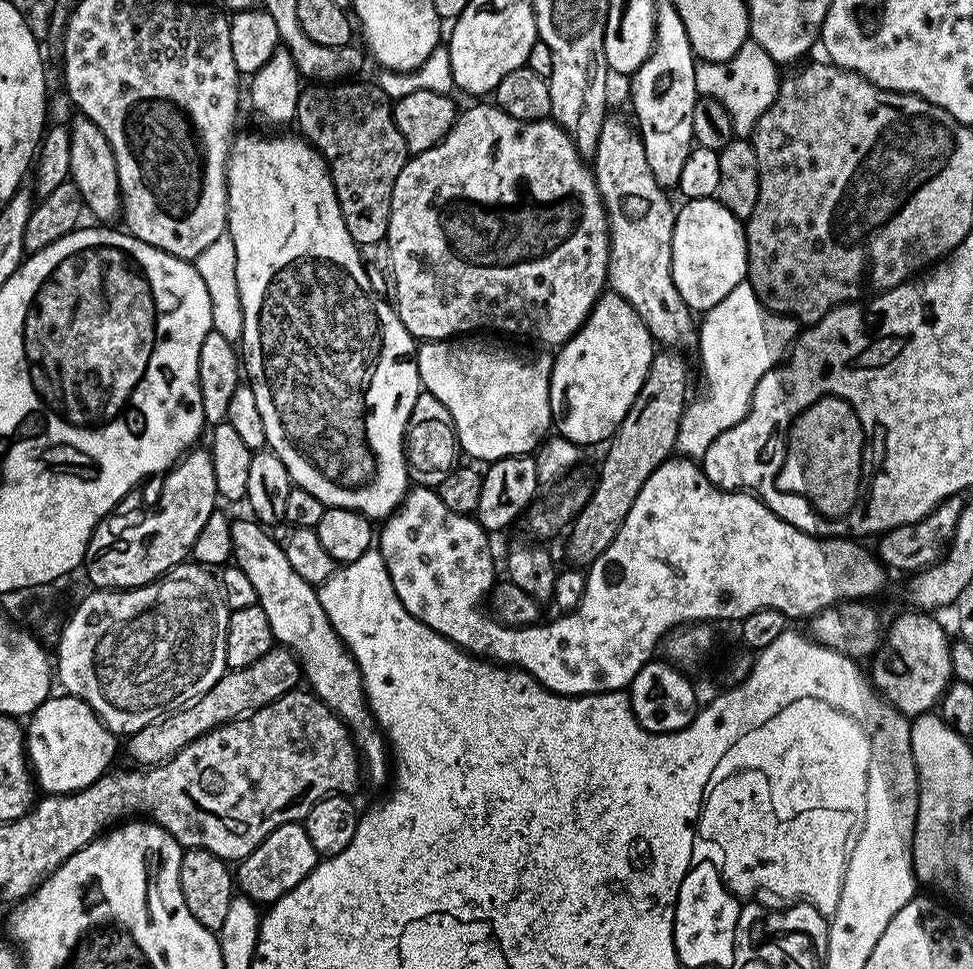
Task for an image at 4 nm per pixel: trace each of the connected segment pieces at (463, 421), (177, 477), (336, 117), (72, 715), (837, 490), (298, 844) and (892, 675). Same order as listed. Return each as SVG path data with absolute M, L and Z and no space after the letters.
M480 338L423 341L416 349L418 374L423 391L434 394L434 398L438 398L438 402L442 402L446 410L450 410L459 447L463 451L465 448L474 459L491 462L507 456L531 453L538 442L545 439L544 431L550 428L552 360L549 357L536 356L533 360L524 361L518 353L511 352L500 344L476 339Z
M193 447L187 454L181 456L175 467L161 479L165 480L160 484L160 493L157 494L152 508L140 512L138 505L131 504L131 499L125 498L97 524L95 530L92 531L88 549L84 551L82 565L82 572L88 575L93 589L140 588L144 584L159 580L171 568L176 567L177 564L185 563L189 559L199 531L202 530L202 526L206 526L206 518L210 518L210 514L217 511L218 508L212 453L207 447L200 447Z
M328 82L323 86L312 86L316 88L305 87L298 98L294 124L301 128L299 131L305 137L310 138L316 151L328 164L336 187L338 206L342 210L346 230L350 230L350 238L354 238L358 246L375 246L388 235L390 198L394 194L394 182L398 182L398 174L402 174L402 166L410 159L410 153L406 138L402 138L392 117L393 101L383 87L379 83L346 83L348 82Z
M67 694L56 695L49 695L48 699L42 702L42 706L36 708L27 721L26 755L34 773L35 783L41 793L71 794L81 792L82 789L90 786L98 777L109 771L111 764L108 763L116 756L117 737L104 727L104 721L97 716L86 701Z
M826 398L826 402L812 402L804 414L792 414L796 428L792 442L788 442L786 466L782 470L782 486L790 486L812 498L824 516L838 512L856 512L856 476L860 452L860 428L852 420L848 406L840 400Z
M303 823L283 824L278 826L267 838L255 848L255 850L244 860L241 860L234 872L234 880L242 887L243 895L260 906L271 906L278 898L282 898L298 882L302 882L310 873L315 870L318 863L318 854L314 850L314 842L310 842L310 834L306 834Z
M907 610L892 625L887 625L886 635L877 650L875 656L871 657L872 672L870 679L872 687L887 700L897 712L901 712L905 718L915 718L923 712L931 712L941 703L944 693L952 684L951 654L952 644L944 633L944 628L935 619L935 615L923 610Z

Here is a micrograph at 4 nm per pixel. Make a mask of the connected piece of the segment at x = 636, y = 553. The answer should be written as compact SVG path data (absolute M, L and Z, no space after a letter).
M669 458L664 461L663 464L659 464L658 467L654 470L654 474L650 474L650 478L646 478L646 482L642 486L642 490L638 490L638 498L634 498L634 506L630 506L630 514L626 514L626 522L622 522L622 526L618 530L618 534L614 538L614 542L610 542L610 546L607 550L604 551L603 554L596 559L596 561L591 564L591 566L587 569L586 579L584 581L584 597L580 600L580 605L576 607L575 610L569 611L567 613L568 616L565 620L552 620L547 624L547 622L541 622L538 624L532 624L529 628L511 628L510 626L506 626L505 624L500 623L499 620L496 619L495 616L492 615L491 611L486 607L486 601L489 599L490 593L497 583L498 575L496 576L496 564L492 561L492 548L488 545L488 540L490 540L489 533L485 532L483 526L475 520L471 515L465 514L463 512L455 512L454 510L450 510L450 506L446 506L446 502L442 502L442 498L440 497L439 491L435 487L432 488L416 488L416 486L409 487L408 493L405 494L404 500L400 504L399 508L396 509L395 512L392 513L391 516L387 517L379 525L378 528L378 550L382 554L382 558L386 562L386 570L390 574L390 582L394 582L394 594L398 594L398 602L402 602L402 606L406 606L406 610L416 619L418 624L425 624L426 626L430 626L430 630L434 630L438 634L442 634L445 638L451 642L451 644L458 645L459 648L464 649L465 652L473 655L479 656L485 660L491 660L501 666L515 666L520 669L522 672L529 672L534 679L542 685L544 688L548 688L552 692L557 692L560 696L591 696L598 692L618 692L624 689L627 689L629 685L632 683L632 679L637 676L637 674L642 670L642 666L646 666L653 659L652 656L657 655L658 649L661 647L662 641L665 636L668 635L669 632L685 625L685 624L699 624L701 622L717 622L716 620L733 620L733 622L739 622L745 620L747 616L750 614L754 614L754 610L762 610L763 608L773 608L774 610L782 610L782 614L789 618L795 618L795 616L804 616L803 618L811 618L816 615L817 612L822 611L823 608L833 607L843 601L846 600L859 600L863 601L865 598L872 598L868 596L876 596L880 591L884 588L884 575L886 575L886 569L883 564L880 563L879 559L871 551L868 552L863 548L863 543L857 542L852 538L821 538L819 536L812 536L809 532L803 532L802 530L798 530L794 525L790 522L786 522L782 518L778 518L775 516L773 512L763 504L756 496L752 495L751 492L747 490L741 490L738 492L724 492L720 488L716 488L711 484L710 481L706 478L706 474L704 473L703 467L695 459L692 458Z

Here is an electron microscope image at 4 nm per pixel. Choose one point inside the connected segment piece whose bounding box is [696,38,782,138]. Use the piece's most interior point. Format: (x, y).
(746, 85)

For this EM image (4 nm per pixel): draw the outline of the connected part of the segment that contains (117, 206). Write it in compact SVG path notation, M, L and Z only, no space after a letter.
M76 114L68 124L70 134L70 170L68 175L71 183L76 183L88 212L96 222L116 222L122 216L121 192L118 178L118 166L115 164L114 150L106 136L90 120L90 118Z

